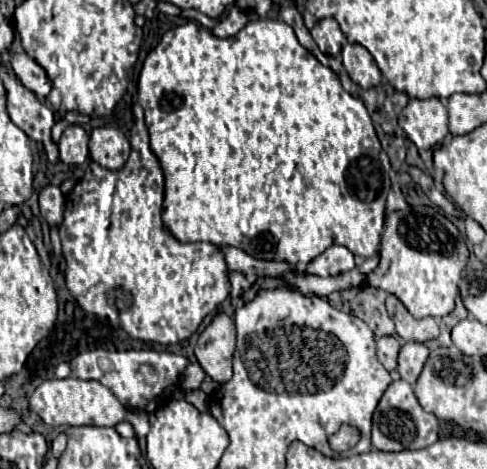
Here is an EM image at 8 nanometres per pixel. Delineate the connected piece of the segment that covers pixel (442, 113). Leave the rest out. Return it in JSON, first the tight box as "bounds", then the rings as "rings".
{"bounds":[398,99,448,149],"rings":[[[410,99],[398,117],[400,127],[418,149],[432,149],[448,135],[448,111],[440,99]]]}

